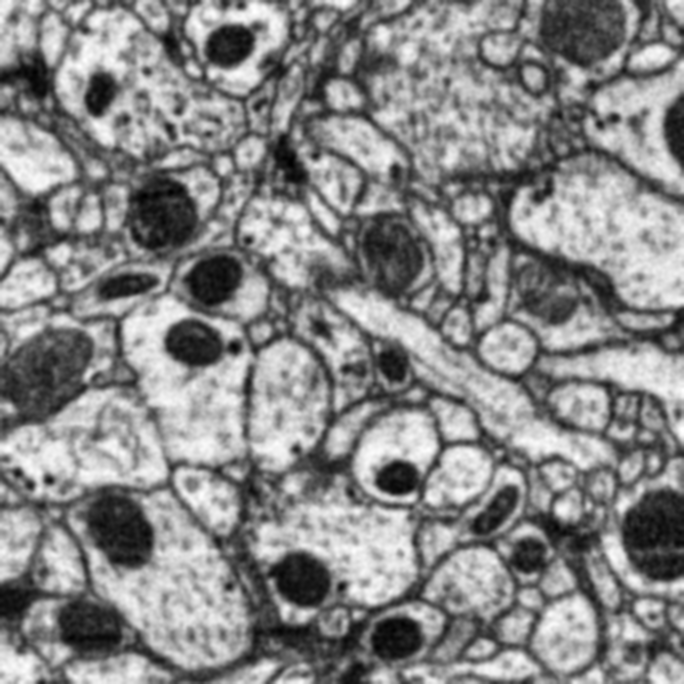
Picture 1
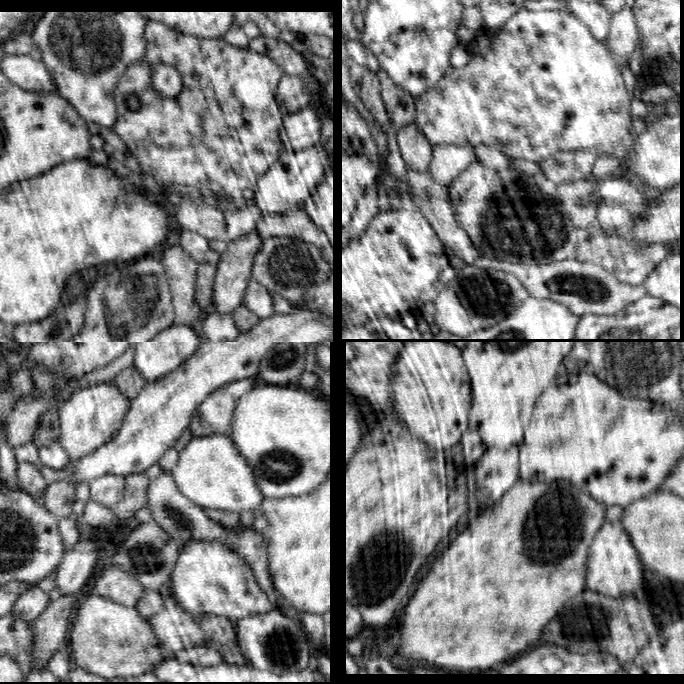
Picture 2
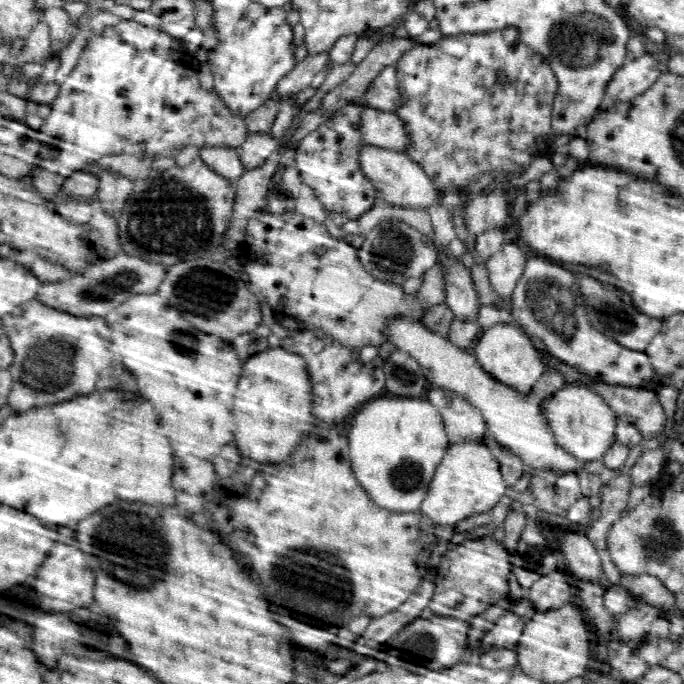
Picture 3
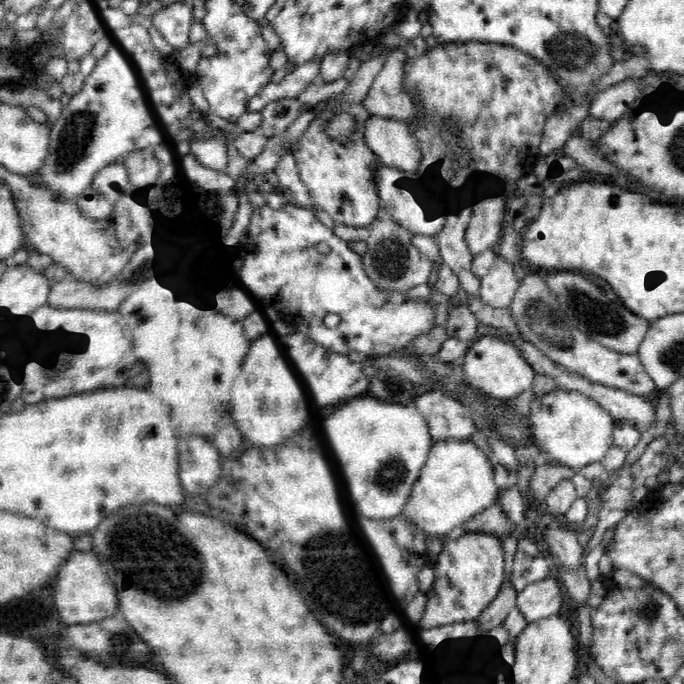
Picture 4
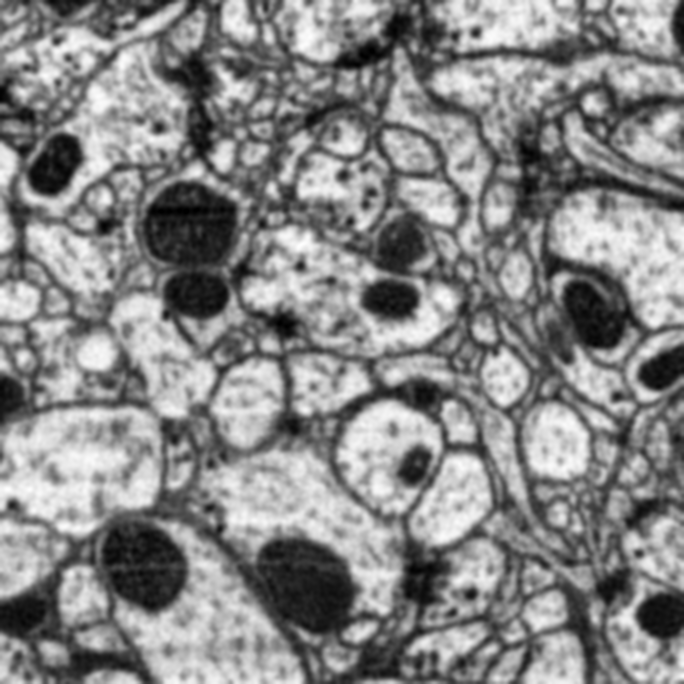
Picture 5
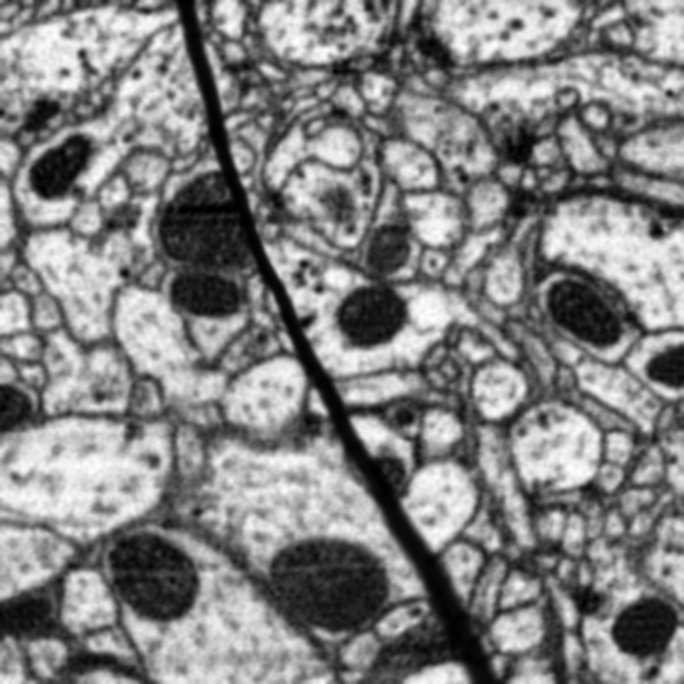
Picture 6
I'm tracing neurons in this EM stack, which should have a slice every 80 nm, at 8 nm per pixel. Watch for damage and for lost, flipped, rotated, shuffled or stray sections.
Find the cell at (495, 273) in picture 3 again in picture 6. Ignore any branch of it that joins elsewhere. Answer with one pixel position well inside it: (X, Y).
(504, 284)

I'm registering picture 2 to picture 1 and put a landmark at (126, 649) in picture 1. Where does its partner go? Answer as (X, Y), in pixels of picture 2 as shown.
(550, 639)

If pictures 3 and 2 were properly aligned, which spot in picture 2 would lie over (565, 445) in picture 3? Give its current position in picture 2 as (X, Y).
(110, 450)

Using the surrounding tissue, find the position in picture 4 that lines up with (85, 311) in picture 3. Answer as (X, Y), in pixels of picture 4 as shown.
(103, 301)

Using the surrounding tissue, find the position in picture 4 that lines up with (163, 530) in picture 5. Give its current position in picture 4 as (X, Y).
(180, 531)

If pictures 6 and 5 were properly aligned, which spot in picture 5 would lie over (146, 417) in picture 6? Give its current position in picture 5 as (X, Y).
(136, 416)

